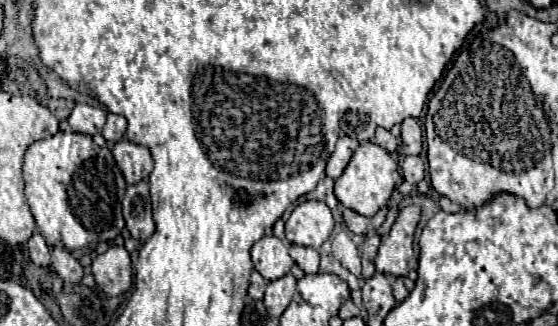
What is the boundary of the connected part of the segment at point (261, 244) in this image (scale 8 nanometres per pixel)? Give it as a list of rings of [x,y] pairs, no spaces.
[[[265,235],[251,249],[255,271],[259,271],[267,281],[279,279],[289,273],[295,261],[289,255],[289,245],[273,235]]]

